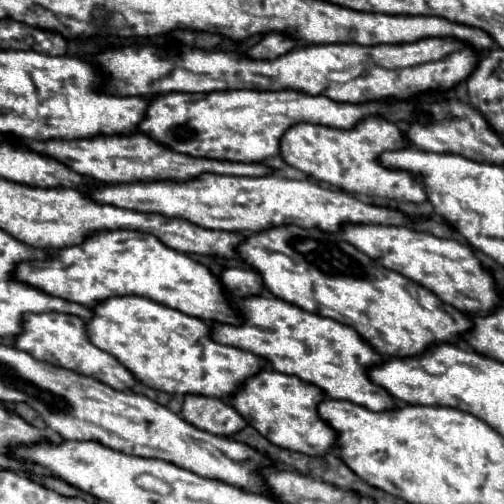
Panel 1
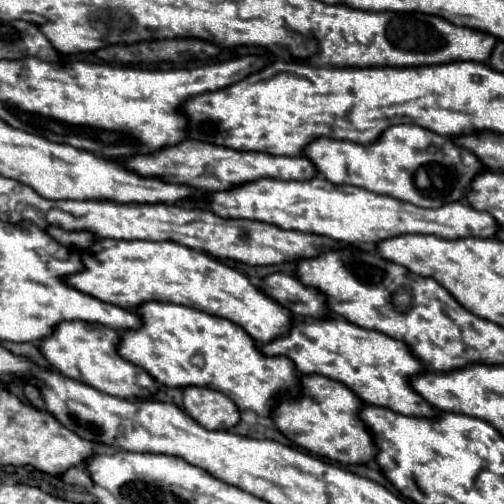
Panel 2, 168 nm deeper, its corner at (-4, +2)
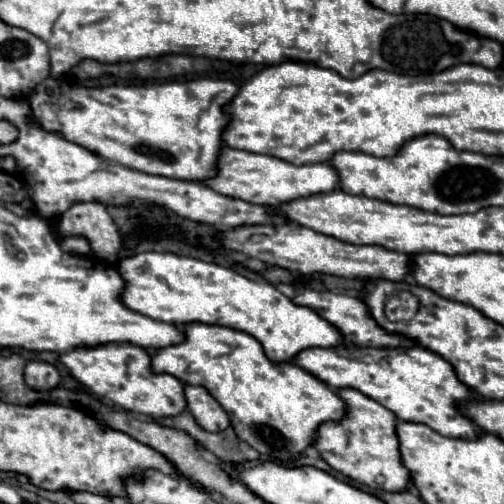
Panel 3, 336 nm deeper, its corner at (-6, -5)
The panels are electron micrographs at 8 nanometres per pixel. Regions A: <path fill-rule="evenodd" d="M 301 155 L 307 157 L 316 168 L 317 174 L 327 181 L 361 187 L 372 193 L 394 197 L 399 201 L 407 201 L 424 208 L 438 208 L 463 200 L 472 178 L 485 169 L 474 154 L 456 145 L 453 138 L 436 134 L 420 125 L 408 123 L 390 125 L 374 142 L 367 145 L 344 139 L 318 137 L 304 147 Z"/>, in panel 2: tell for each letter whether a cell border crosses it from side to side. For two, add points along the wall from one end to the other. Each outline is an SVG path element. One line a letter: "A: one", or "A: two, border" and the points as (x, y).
A: one

